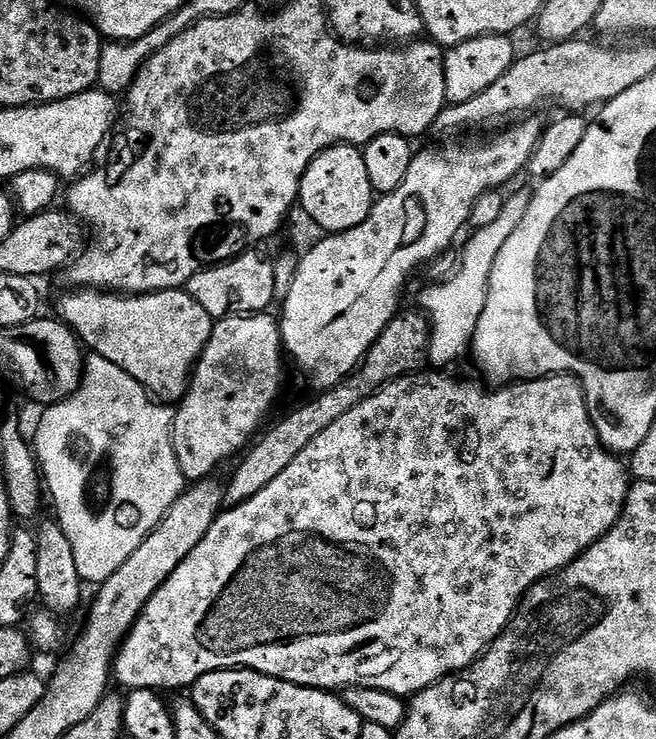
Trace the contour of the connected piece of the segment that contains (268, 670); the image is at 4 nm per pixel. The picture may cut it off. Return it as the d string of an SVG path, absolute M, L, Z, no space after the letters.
M424 370L419 374L392 380L386 387L377 390L370 398L358 402L358 406L354 406L354 410L347 411L346 414L342 414L342 418L338 418L338 422L326 426L326 430L322 430L322 434L318 434L318 438L314 438L314 442L310 442L310 446L306 446L306 450L302 450L302 454L298 454L298 458L294 458L294 462L290 462L290 466L286 466L286 470L282 470L282 474L278 474L278 478L274 478L274 482L270 482L270 486L266 486L266 490L258 490L258 494L254 494L254 498L242 502L236 508L221 511L215 522L210 526L206 538L202 538L202 542L198 542L198 546L194 546L194 550L190 550L190 554L182 562L182 566L178 566L178 570L174 570L174 574L170 574L168 581L156 591L154 598L150 598L150 602L146 602L142 614L136 619L136 625L130 629L128 637L120 646L120 651L116 653L115 683L120 683L124 690L133 688L150 688L153 690L180 688L176 690L188 690L191 689L198 678L202 678L202 674L217 672L220 668L249 668L255 672L261 672L267 676L273 676L279 680L307 688L325 690L373 688L374 690L384 690L401 698L411 698L416 693L429 688L431 684L436 684L439 680L445 680L448 676L455 676L457 672L469 668L479 656L484 655L485 650L506 630L506 626L512 621L516 609L520 607L521 600L539 580L544 580L547 576L562 571L570 562L577 560L590 546L594 546L594 542L598 542L598 538L602 538L612 529L614 522L618 522L628 497L630 472L625 461L623 464L620 461L623 459L619 455L609 452L598 438L596 428L592 425L592 419L588 413L588 404L584 401L584 392L580 389L580 383L575 376L557 374L555 376L542 376L534 380L521 380L509 383L507 386L497 387L500 388L497 392L488 392L484 396L483 390L476 384L455 384L450 377L443 376L440 373L443 371L428 371Z

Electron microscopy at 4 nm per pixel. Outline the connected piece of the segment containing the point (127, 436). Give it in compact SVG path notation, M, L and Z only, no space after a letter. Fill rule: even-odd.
M95 354L89 355L85 359L84 379L80 381L80 388L76 393L62 402L47 405L43 411L44 413L41 414L40 421L36 424L34 451L42 473L43 483L46 485L47 495L48 492L52 495L52 504L56 507L54 519L56 523L62 526L62 530L70 542L70 547L74 550L74 563L78 565L78 574L81 581L85 585L99 586L106 582L106 578L110 578L110 574L114 574L114 570L118 570L122 566L122 562L126 562L126 558L130 558L130 554L134 554L134 550L138 550L138 546L142 546L142 542L160 525L166 510L170 510L170 506L174 506L174 502L186 487L186 481L182 470L178 466L178 458L174 454L174 446L172 445L172 417L174 412L171 407L153 400L137 380L130 378L130 374L126 374L126 370L114 366L114 362L110 362L106 358ZM103 456L112 456L112 493L108 496L108 505L95 516L92 513L91 506L88 505L88 483L92 480L92 471L99 466L100 459Z

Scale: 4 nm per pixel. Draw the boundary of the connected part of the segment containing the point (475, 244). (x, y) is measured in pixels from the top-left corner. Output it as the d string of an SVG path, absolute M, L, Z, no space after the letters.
M526 191L509 195L502 206L502 215L490 226L482 226L471 233L461 256L460 264L455 265L450 277L442 281L429 283L429 287L421 294L419 311L428 318L432 327L432 343L430 345L430 360L433 365L452 364L465 355L469 355L472 339L478 326L478 318L486 306L490 274L494 270L494 262L506 246L506 238L518 230L518 222L526 218L526 210L532 201L531 195Z

